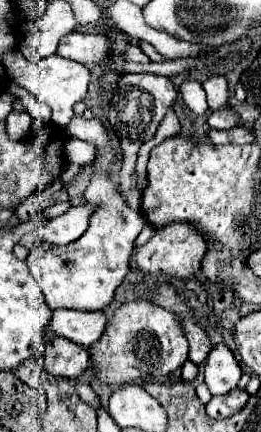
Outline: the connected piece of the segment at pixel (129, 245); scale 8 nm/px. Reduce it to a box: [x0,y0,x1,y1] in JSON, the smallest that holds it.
[26,120,146,310]

